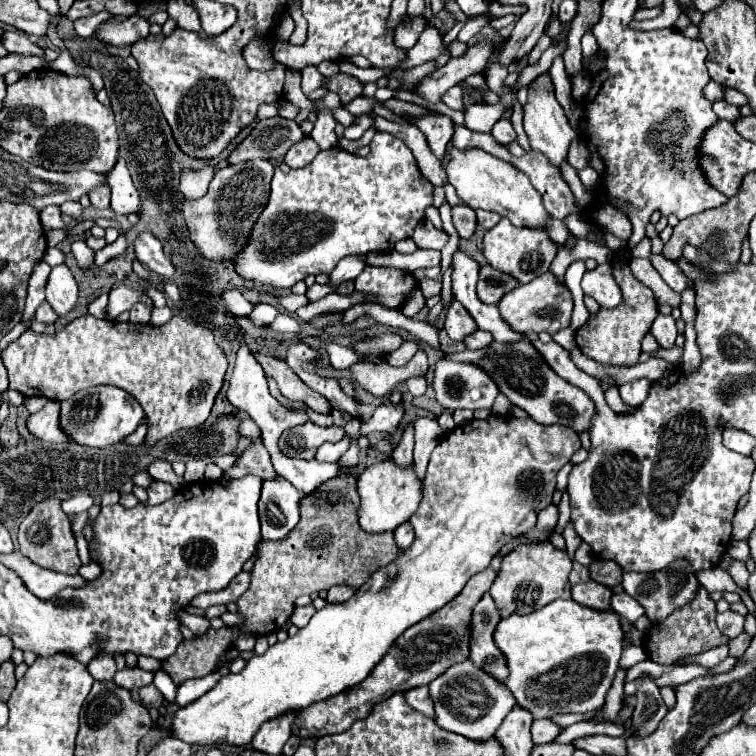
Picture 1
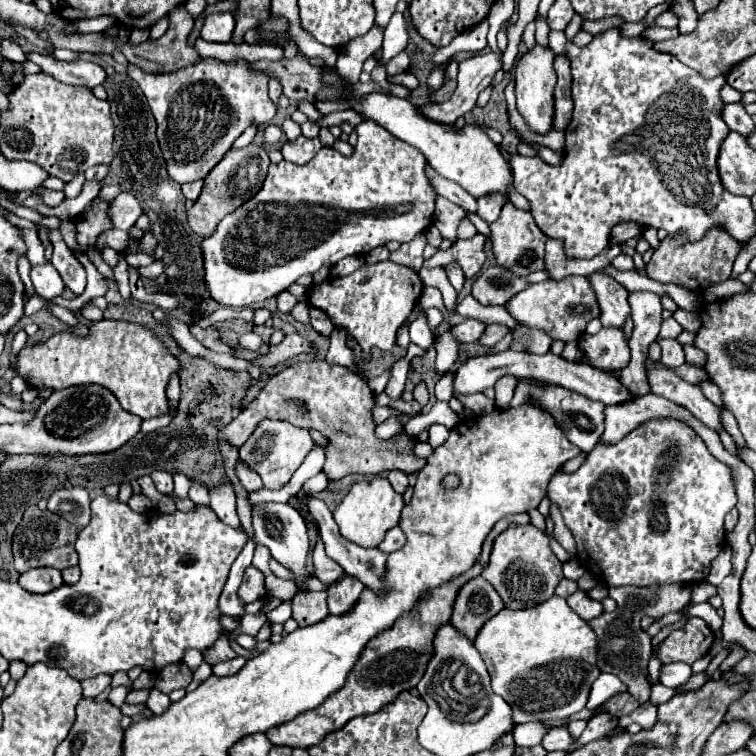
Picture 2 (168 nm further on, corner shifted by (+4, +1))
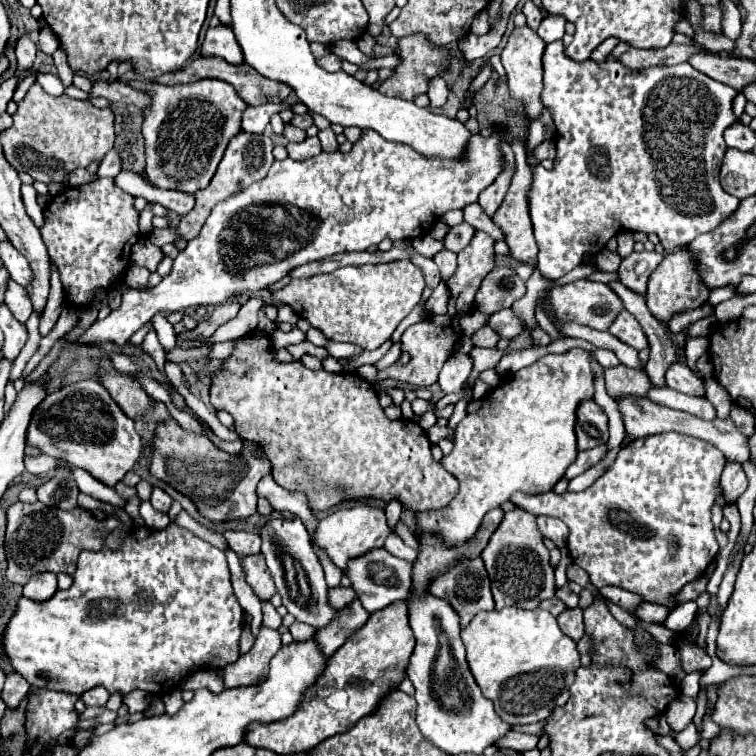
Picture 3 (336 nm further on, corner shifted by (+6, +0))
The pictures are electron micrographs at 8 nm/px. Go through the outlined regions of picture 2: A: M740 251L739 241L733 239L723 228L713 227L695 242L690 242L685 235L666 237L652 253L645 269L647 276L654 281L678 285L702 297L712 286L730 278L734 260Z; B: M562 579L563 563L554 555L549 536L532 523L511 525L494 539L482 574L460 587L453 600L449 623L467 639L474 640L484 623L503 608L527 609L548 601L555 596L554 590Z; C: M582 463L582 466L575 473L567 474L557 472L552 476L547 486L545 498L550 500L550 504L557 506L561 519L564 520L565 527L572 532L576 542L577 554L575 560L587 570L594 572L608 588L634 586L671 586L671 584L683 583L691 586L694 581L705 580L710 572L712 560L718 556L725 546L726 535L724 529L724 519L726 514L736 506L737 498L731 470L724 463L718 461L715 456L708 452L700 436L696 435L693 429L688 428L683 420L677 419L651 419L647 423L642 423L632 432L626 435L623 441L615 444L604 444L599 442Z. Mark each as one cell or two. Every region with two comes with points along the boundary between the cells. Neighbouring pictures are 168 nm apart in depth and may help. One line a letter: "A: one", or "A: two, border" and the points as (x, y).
A: one
B: two, border (482, 574), (500, 597), (504, 607)
C: one

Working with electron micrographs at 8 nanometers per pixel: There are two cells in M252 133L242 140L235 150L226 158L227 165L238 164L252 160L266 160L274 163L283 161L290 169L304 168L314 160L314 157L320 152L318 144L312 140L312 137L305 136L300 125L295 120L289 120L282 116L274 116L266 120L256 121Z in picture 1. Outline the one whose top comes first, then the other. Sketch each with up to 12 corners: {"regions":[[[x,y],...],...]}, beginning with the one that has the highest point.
{"regions":[[[295,120],[256,121],[226,158],[227,165],[257,159],[278,163],[305,140]],[[312,137],[288,150],[283,161],[290,169],[304,168],[320,152]]]}

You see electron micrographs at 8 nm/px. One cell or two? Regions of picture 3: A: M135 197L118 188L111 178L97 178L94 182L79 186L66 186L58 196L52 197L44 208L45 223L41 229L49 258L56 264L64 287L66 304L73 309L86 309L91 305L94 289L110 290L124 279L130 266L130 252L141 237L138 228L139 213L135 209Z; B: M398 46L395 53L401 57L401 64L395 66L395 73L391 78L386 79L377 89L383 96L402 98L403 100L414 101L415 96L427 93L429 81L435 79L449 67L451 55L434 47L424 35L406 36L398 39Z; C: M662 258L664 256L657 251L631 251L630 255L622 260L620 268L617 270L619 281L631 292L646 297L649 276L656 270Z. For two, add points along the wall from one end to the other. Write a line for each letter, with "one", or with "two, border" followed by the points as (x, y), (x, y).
A: one
B: one
C: one

